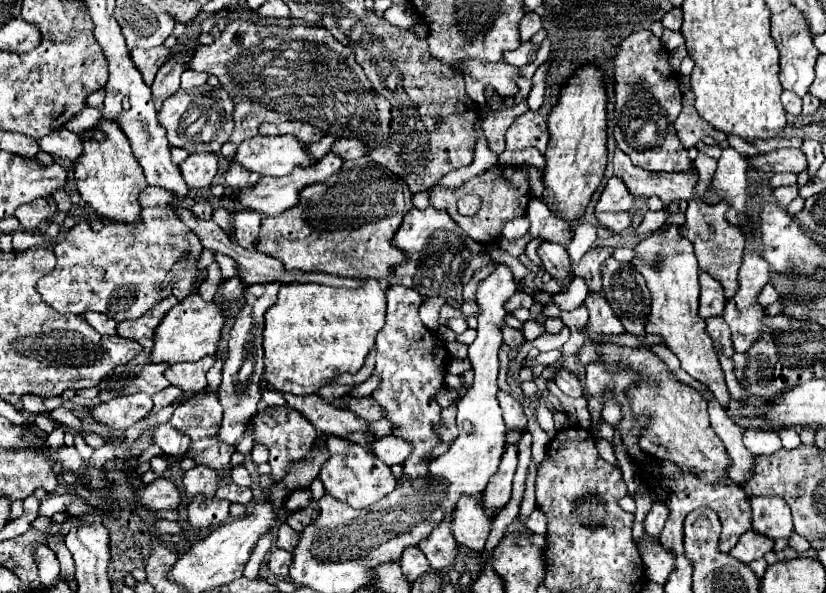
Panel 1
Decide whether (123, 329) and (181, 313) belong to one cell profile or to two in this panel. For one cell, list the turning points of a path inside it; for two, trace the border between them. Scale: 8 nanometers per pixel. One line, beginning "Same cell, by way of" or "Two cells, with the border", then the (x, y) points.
Two cells, with the border (149, 353), (151, 353), (155, 344), (156, 328), (159, 328), (164, 316), (167, 316), (168, 312), (179, 303)

